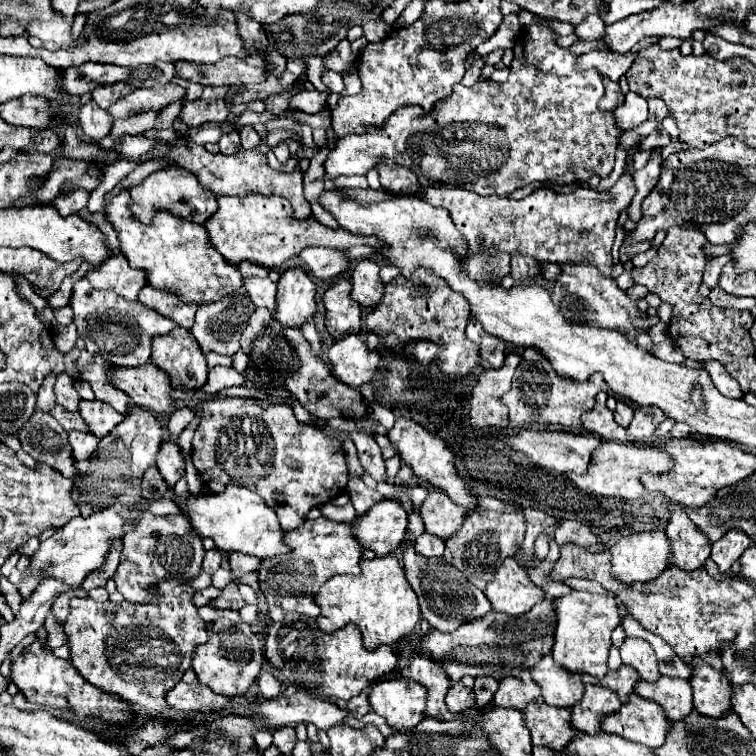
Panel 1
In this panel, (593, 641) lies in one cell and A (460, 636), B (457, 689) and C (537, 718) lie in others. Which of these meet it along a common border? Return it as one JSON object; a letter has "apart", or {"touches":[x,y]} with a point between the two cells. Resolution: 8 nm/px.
{"A":{"touches":[555,625]},"B":"apart","C":"apart"}

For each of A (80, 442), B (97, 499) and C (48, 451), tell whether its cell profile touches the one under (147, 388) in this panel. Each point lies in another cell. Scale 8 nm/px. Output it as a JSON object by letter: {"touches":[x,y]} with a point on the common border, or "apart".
{"A":"apart","B":{"touches":[145,408]},"C":"apart"}

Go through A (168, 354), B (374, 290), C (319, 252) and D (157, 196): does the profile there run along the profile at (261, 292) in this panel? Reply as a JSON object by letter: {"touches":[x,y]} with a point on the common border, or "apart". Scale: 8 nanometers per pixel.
{"A":"apart","B":"apart","C":"apart","D":"apart"}

